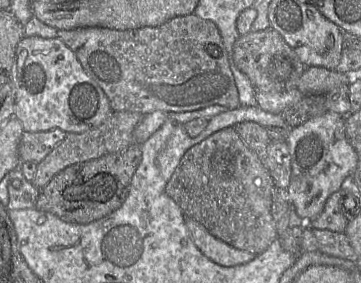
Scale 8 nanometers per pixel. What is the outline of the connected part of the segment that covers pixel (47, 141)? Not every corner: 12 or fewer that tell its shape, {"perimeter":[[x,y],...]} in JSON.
{"perimeter":[[23,132],[18,154],[40,163],[67,133]]}

